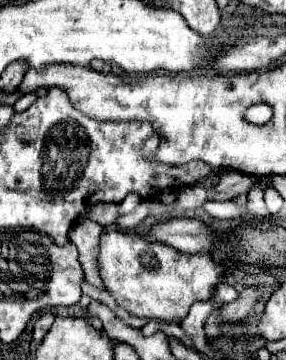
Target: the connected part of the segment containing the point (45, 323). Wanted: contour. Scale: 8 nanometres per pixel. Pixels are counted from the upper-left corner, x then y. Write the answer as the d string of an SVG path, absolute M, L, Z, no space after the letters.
M52 313L42 315L42 317L34 323L34 341L36 341L36 343L40 343L40 341L44 339L44 335L48 333L48 329L52 327L52 323L54 323L54 315L52 315Z

